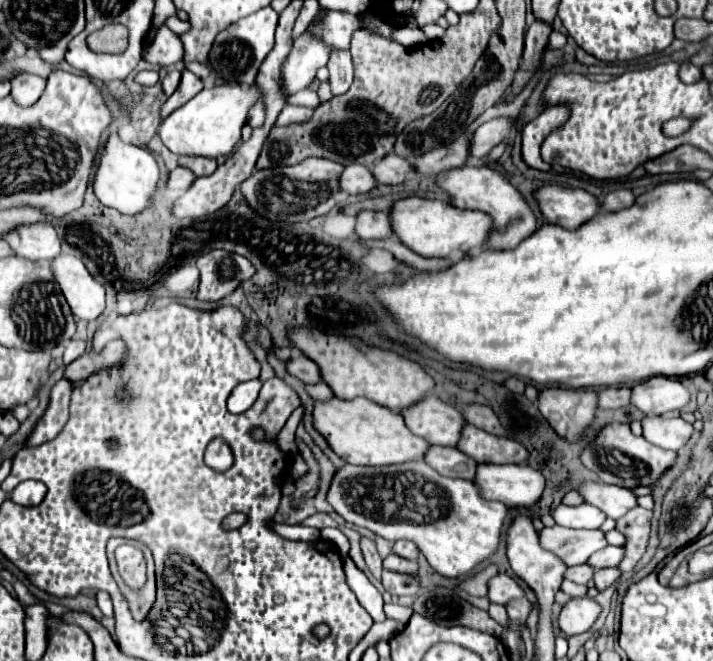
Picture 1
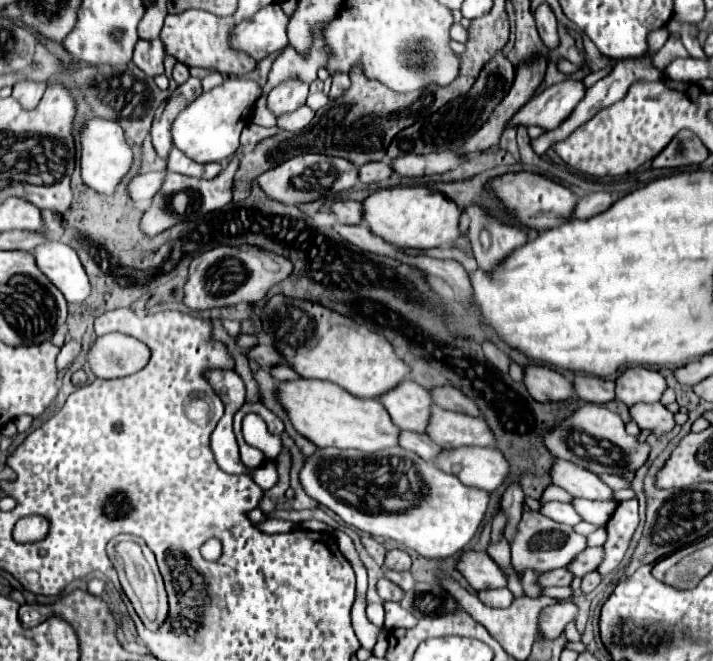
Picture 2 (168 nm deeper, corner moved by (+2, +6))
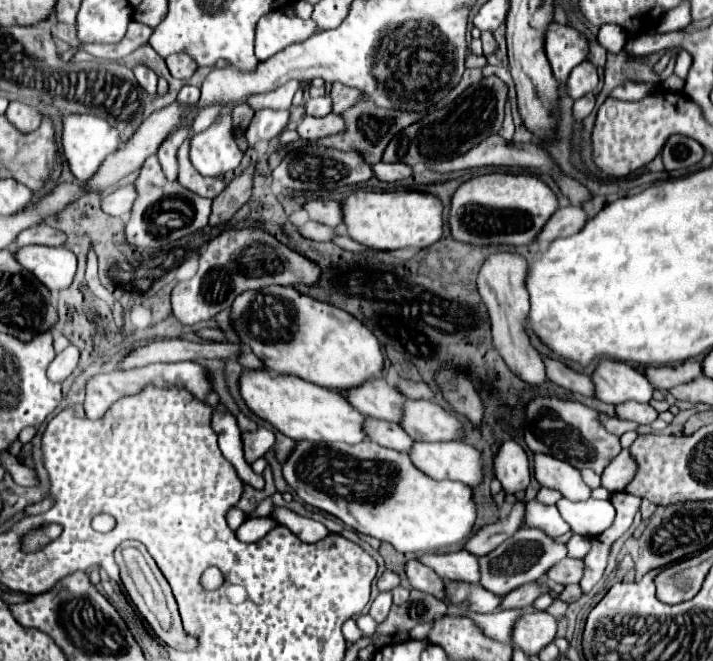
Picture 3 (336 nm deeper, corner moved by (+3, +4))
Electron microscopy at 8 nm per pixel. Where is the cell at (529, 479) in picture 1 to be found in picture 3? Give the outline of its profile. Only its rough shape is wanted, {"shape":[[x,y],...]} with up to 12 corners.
{"shape":[[417,442],[409,456],[435,480],[483,482],[465,442]]}

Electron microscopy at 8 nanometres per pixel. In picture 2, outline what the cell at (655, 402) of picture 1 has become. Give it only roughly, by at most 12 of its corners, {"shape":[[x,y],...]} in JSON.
{"shape":[[624,368],[616,400],[658,402],[666,380],[652,368]]}

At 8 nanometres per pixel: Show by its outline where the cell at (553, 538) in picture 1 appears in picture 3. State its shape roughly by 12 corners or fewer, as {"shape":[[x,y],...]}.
{"shape":[[519,528],[481,562],[495,594],[545,578],[567,544]]}

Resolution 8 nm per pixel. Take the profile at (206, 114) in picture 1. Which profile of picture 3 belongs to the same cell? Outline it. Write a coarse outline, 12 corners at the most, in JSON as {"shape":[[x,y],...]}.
{"shape":[[231,112],[217,116],[189,142],[203,176],[231,172],[243,158]]}

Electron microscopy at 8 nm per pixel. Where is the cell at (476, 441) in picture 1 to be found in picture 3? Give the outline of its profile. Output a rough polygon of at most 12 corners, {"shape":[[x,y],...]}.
{"shape":[[431,400],[405,402],[417,442],[465,438],[459,418]]}

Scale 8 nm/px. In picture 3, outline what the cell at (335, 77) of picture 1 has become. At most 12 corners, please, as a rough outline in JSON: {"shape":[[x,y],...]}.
{"shape":[[333,82],[333,112],[343,114],[359,98],[357,88]]}

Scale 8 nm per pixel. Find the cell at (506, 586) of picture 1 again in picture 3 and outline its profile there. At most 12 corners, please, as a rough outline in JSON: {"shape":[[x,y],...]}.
{"shape":[[467,550],[419,560],[443,580],[479,584],[479,560]]}

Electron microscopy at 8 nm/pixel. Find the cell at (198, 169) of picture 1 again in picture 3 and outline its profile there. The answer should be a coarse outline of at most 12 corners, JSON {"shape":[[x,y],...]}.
{"shape":[[189,142],[179,146],[179,182],[187,190],[215,198],[221,178],[197,174],[189,162]]}

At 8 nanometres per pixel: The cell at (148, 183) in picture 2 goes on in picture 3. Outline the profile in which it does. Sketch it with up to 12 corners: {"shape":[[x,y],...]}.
{"shape":[[121,186],[103,198],[103,212],[127,218],[137,190]]}

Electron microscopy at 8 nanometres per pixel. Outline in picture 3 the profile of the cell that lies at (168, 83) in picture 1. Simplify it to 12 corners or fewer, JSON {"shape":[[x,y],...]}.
{"shape":[[185,54],[167,58],[173,78],[189,80],[197,64]]}

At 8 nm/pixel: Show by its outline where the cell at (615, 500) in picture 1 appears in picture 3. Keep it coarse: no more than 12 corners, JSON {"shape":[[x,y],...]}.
{"shape":[[535,454],[535,478],[567,500],[591,498],[581,472]]}

